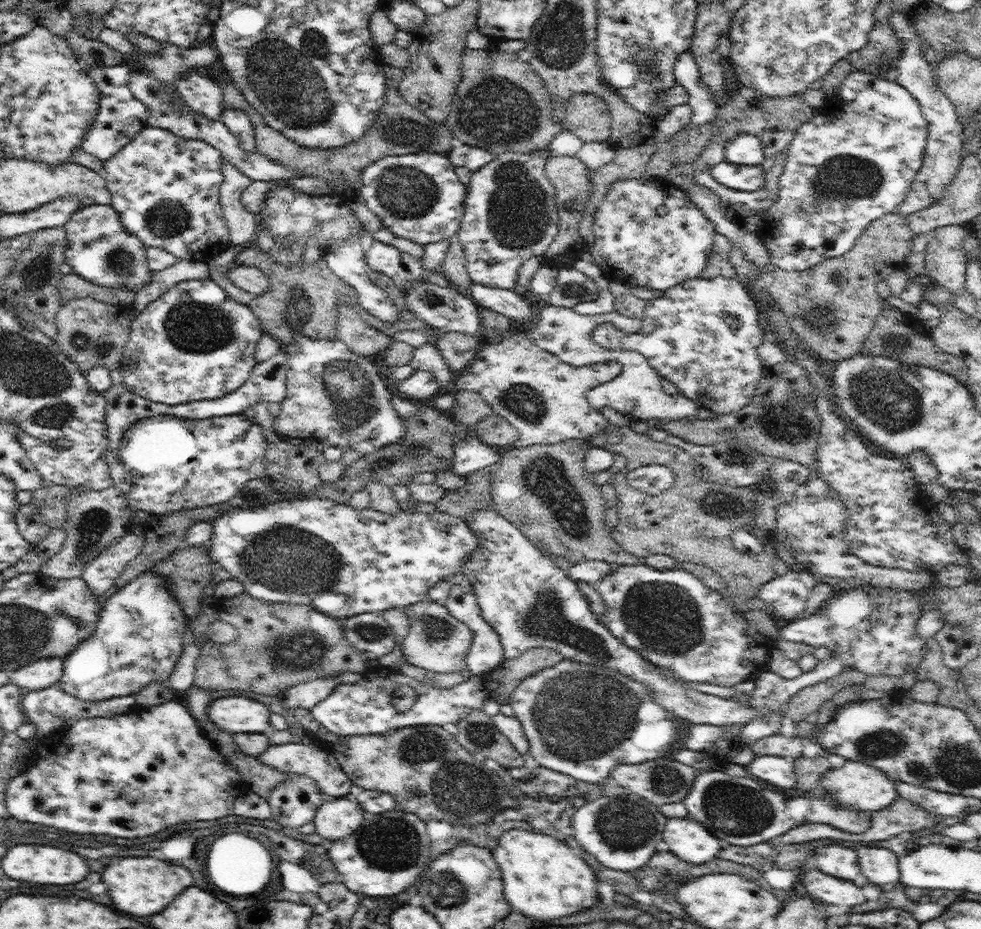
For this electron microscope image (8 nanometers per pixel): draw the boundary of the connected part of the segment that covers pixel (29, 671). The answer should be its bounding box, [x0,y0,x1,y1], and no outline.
[10,657,63,691]

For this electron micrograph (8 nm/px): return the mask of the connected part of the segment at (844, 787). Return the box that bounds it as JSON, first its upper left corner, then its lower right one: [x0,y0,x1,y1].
[822,760,898,814]

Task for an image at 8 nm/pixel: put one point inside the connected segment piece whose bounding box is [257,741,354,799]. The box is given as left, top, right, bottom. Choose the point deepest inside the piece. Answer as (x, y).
(293, 759)

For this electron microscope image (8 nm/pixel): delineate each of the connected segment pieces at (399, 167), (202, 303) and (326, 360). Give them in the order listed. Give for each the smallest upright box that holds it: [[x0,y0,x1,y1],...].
[[360,152,467,246],[118,278,263,405],[274,335,405,456]]

